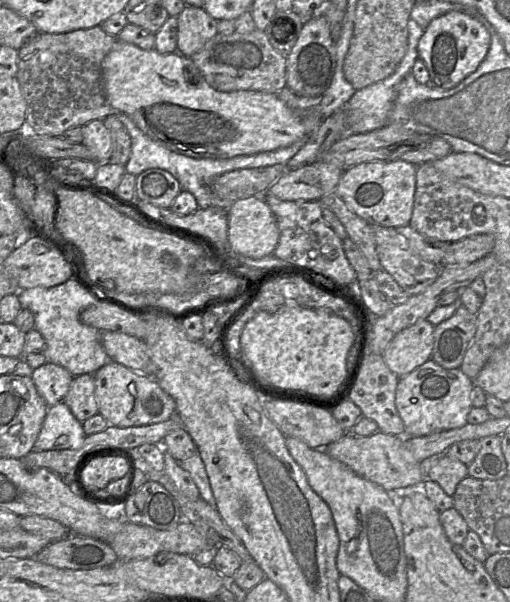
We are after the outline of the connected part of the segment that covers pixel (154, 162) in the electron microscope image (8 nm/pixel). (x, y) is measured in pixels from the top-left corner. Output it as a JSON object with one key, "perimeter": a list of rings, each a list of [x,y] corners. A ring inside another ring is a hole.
{"perimeter":[[[118,113],[120,121],[125,125],[131,137],[131,154],[126,163],[125,170],[127,173],[138,176],[143,171],[150,168],[160,168],[170,172],[180,183],[182,190],[191,192],[199,205],[199,208],[207,208],[210,206],[221,206],[227,208],[232,203],[226,203],[219,199],[211,190],[212,180],[225,172],[245,169],[272,166],[275,164],[286,164],[308,141],[309,137],[304,137],[295,143],[279,148],[273,151],[260,152],[253,155],[240,155],[229,159],[212,159],[212,158],[192,158],[182,154],[178,154],[169,150],[153,141],[148,137],[134,121],[124,113]]]}

